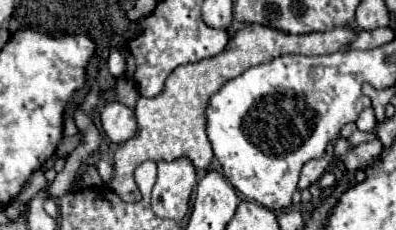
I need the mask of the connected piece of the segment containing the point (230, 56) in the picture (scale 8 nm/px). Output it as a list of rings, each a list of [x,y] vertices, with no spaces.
[[[250,24],[242,30],[238,30],[226,50],[218,56],[204,58],[194,64],[178,66],[166,80],[164,92],[154,98],[138,98],[136,104],[136,120],[138,120],[138,132],[134,138],[124,142],[116,154],[114,154],[114,180],[110,182],[110,188],[124,200],[124,202],[140,202],[142,194],[134,182],[134,170],[146,160],[154,162],[171,162],[188,156],[192,164],[198,170],[204,170],[212,164],[214,152],[206,136],[206,122],[204,122],[204,110],[208,106],[208,98],[224,86],[224,82],[230,82],[232,78],[244,74],[244,70],[270,62],[276,56],[284,54],[332,54],[340,48],[354,42],[356,30],[350,26],[338,26],[320,34],[284,34],[282,30],[272,30],[270,26]]]

